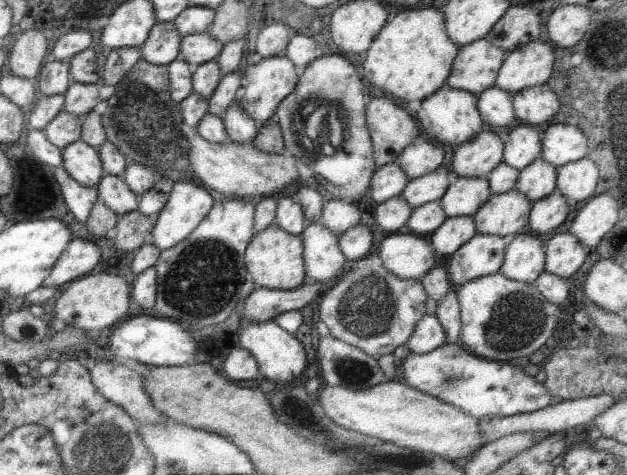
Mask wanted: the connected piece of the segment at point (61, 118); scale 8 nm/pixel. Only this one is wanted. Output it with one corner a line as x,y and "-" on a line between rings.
61,110
44,127
47,139
61,149
74,141
81,140
83,118
80,115

